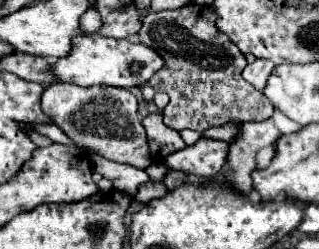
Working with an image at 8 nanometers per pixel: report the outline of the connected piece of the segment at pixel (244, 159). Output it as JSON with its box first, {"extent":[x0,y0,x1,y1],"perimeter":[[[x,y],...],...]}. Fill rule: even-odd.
{"extent":[228,118,280,202],"perimeter":[[[268,118],[264,122],[244,122],[242,136],[236,144],[230,144],[230,158],[228,158],[228,182],[234,184],[242,194],[250,200],[258,202],[258,194],[252,186],[252,172],[254,172],[254,156],[260,148],[274,144],[280,138],[280,130],[274,126],[274,120]]]}

